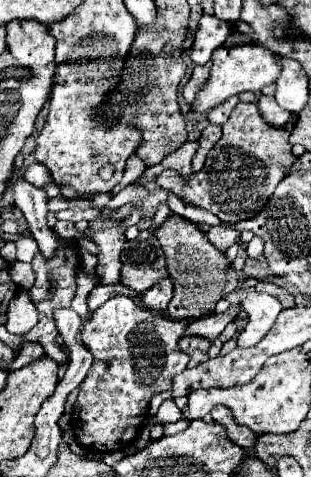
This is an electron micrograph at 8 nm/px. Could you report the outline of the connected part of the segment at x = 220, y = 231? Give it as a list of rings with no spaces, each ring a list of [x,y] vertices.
[[[212,225],[212,227],[210,227],[210,231],[208,231],[206,235],[208,235],[208,239],[214,243],[214,247],[216,247],[216,249],[226,251],[232,243],[236,243],[236,239],[238,239],[240,231],[230,229],[230,227],[226,227],[226,225]]]

